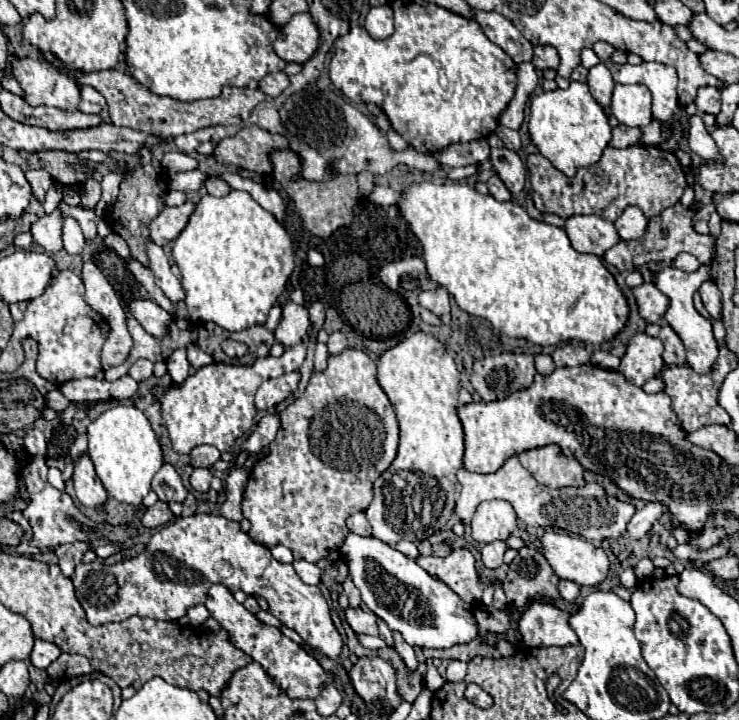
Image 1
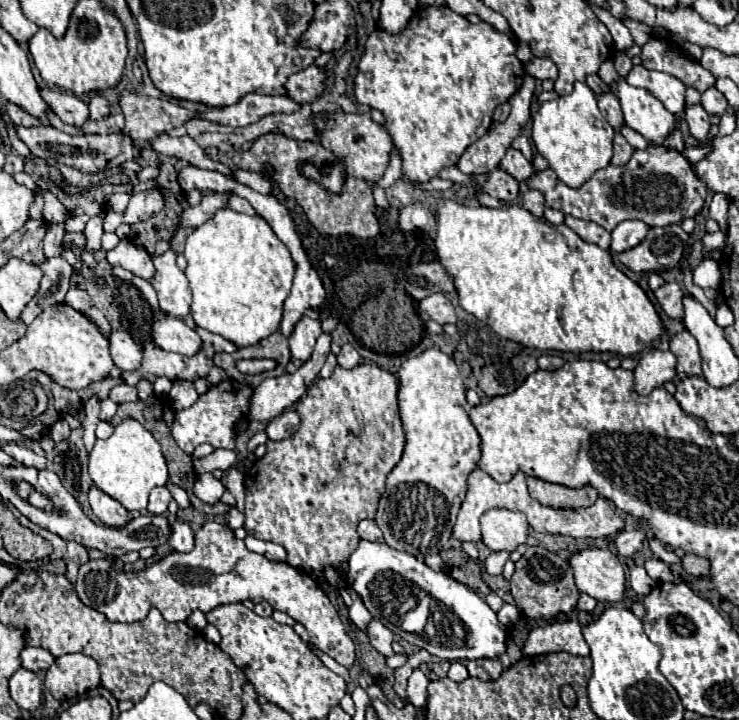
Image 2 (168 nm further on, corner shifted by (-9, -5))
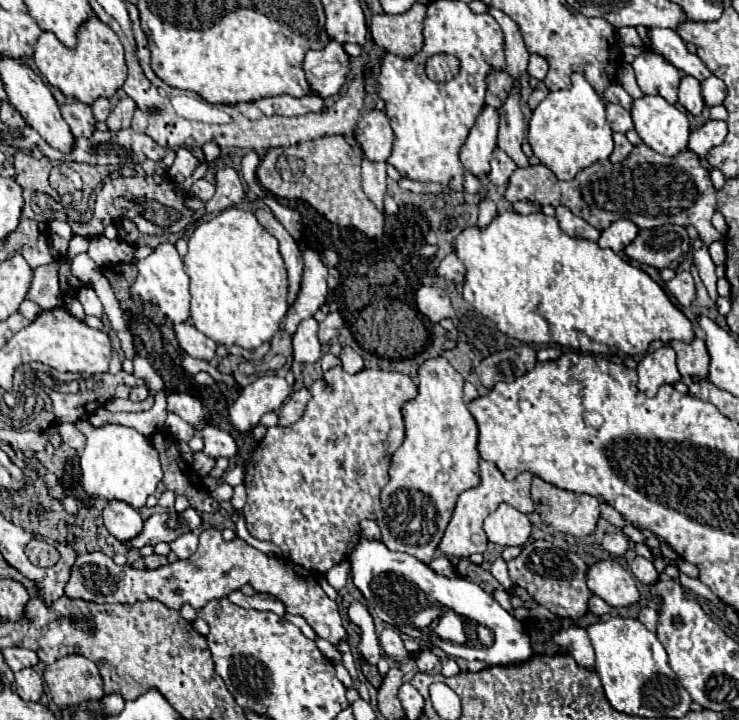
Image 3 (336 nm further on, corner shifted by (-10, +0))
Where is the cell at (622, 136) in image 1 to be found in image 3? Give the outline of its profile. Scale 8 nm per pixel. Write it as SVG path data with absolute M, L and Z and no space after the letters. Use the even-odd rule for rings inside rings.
M614 133L614 151L610 155L612 163L622 163L632 151L632 143L626 139L624 133Z

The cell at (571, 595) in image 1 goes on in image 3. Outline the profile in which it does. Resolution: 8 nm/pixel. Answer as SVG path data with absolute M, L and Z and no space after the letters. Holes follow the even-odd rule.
M596 595L590 597L590 601L588 601L588 609L590 609L594 615L606 615L606 613L610 613L610 605L608 605L604 599L596 597Z

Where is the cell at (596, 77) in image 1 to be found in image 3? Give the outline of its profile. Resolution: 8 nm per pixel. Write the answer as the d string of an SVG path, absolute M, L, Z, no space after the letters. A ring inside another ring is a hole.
M606 103L606 119L608 119L608 123L610 123L612 131L626 133L628 129L632 129L632 119L630 119L630 113L628 113L622 105Z

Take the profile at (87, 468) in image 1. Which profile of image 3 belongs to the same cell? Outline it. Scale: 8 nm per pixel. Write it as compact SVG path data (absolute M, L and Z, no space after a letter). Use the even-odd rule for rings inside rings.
M116 499L108 501L108 505L102 509L102 517L104 517L106 529L118 541L128 541L134 535L138 535L138 531L142 531L140 513L124 501L116 501Z

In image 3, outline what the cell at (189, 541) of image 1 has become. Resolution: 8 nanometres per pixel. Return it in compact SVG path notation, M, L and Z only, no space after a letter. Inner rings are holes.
M208 527L200 533L200 545L192 557L178 559L158 569L134 569L130 565L120 567L112 561L112 557L104 555L102 551L78 555L64 593L72 599L84 599L94 603L134 605L140 601L156 599L166 607L180 611L184 603L190 603L194 609L202 609L208 601L228 597L230 593L240 591L246 583L250 583L258 593L268 593L280 599L286 611L304 617L318 637L334 645L340 645L340 641L346 637L346 629L342 625L336 601L328 599L318 581L314 583L314 575L310 571L298 567L296 563L288 563L286 559L264 555L262 551L254 549L238 537L232 541L224 541L222 529L218 527Z

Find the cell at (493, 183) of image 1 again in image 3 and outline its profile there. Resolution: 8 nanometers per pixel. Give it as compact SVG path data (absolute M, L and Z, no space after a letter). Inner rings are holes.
M496 149L490 165L492 165L492 171L488 173L490 181L492 181L494 185L498 185L498 187L508 185L510 175L516 171L516 163L514 163L514 161L512 161L512 159L510 159L510 157L504 153L504 151Z

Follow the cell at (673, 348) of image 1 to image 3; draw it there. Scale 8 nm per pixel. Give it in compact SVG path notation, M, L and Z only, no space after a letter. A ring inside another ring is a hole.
M696 337L690 343L682 341L670 341L670 347L678 355L678 371L684 377L706 377L708 375L708 363L710 355L704 347L704 341Z

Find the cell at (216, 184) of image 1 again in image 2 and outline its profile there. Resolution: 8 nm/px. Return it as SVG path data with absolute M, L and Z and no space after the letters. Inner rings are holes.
M231 194L227 206L229 206L231 210L235 210L235 212L243 212L243 214L249 214L249 216L257 216L257 212L251 208L251 204L249 204L245 198L237 196L237 194Z

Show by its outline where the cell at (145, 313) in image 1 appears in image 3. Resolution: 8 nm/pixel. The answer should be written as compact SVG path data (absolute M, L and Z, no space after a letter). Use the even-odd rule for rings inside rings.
M190 321L174 325L174 335L176 335L180 347L188 355L192 355L196 359L212 359L214 357L216 343L210 337L206 337L204 333L200 333Z

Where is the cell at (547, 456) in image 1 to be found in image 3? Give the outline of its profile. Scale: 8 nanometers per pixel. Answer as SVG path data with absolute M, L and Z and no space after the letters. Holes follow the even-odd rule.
M540 477L532 479L532 499L538 503L538 513L546 523L576 537L590 535L600 517L596 497L554 487Z

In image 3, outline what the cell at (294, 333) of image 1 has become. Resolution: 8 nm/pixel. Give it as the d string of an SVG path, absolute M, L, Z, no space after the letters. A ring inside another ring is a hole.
M314 317L300 321L292 343L294 343L294 361L298 363L316 363L322 353L320 353L320 341L316 337L318 331L318 321Z

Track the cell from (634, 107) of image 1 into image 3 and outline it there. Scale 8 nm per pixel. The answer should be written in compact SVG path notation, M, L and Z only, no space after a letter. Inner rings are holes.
M644 95L644 97L632 101L630 115L632 115L632 121L634 121L634 129L638 131L642 141L648 147L652 147L656 153L674 157L678 151L686 149L690 125L688 125L686 113L680 107L666 103L666 99L662 99L660 95Z

